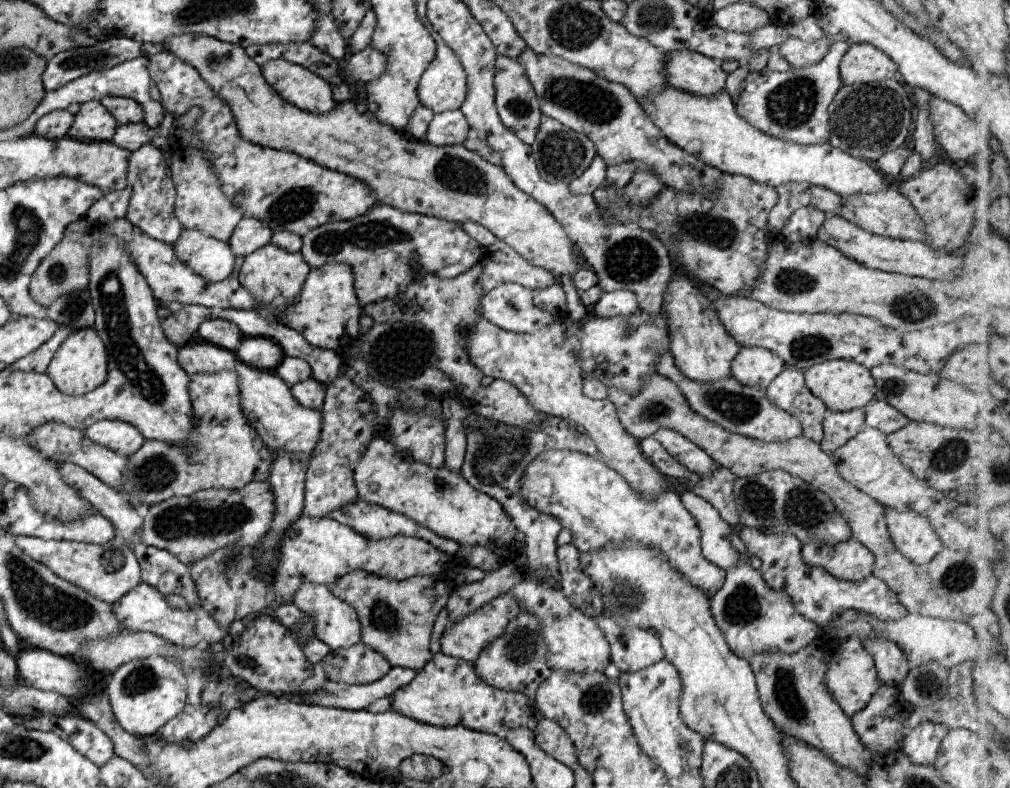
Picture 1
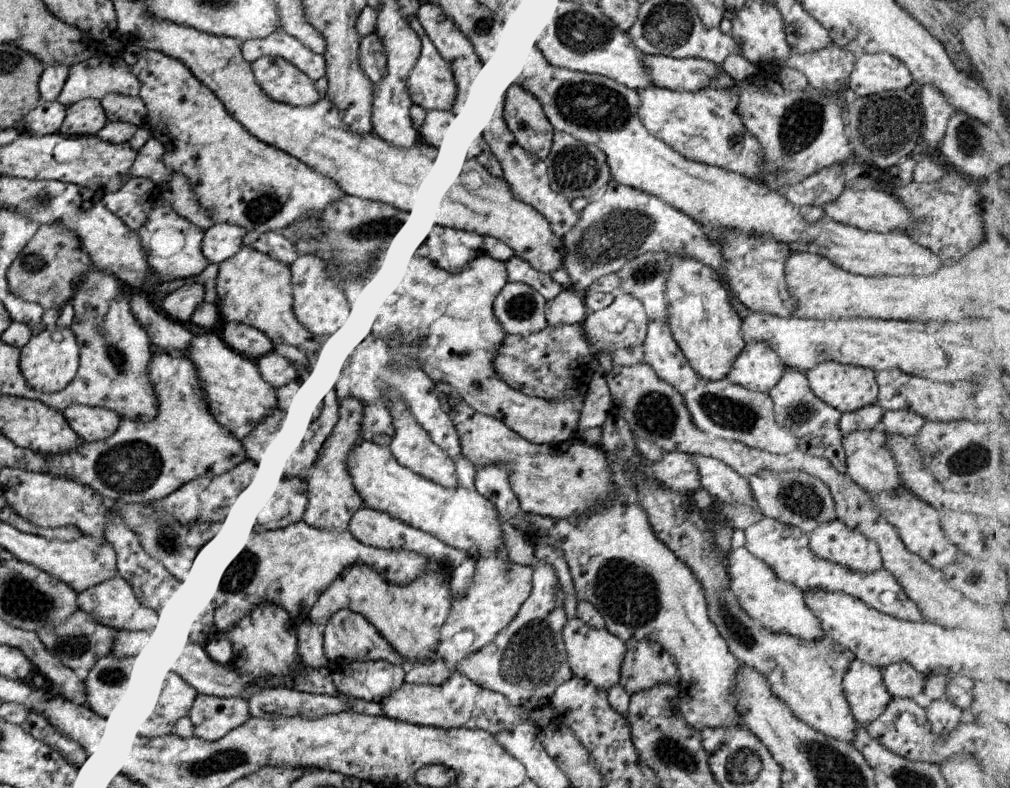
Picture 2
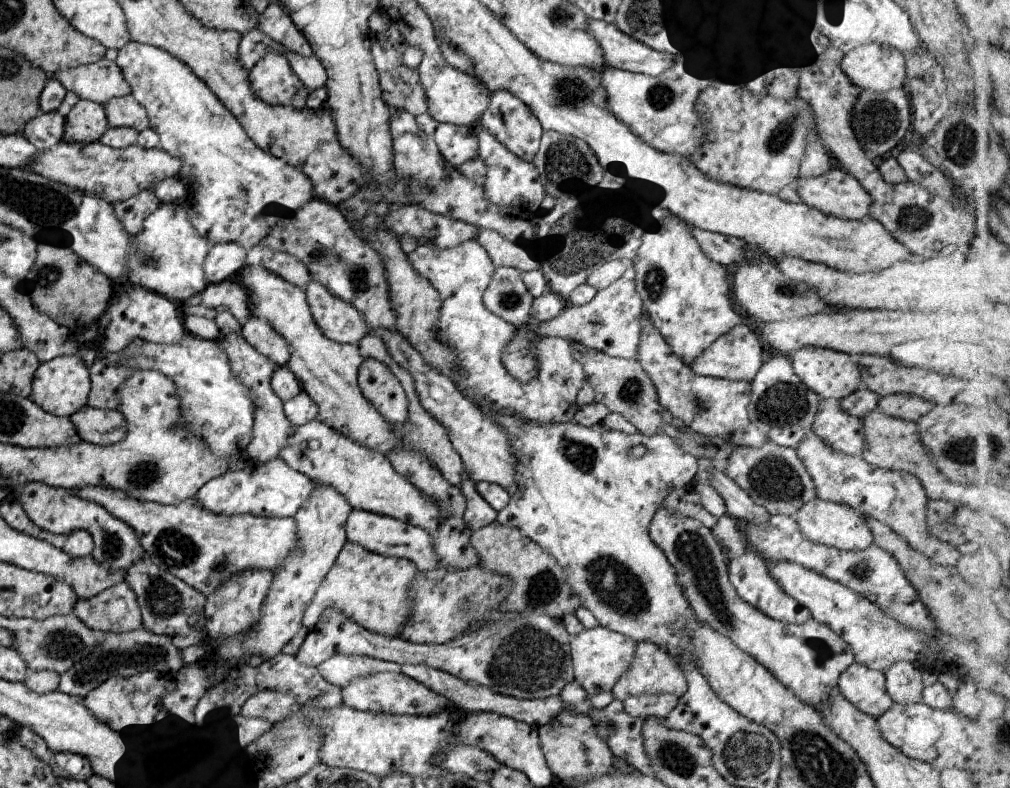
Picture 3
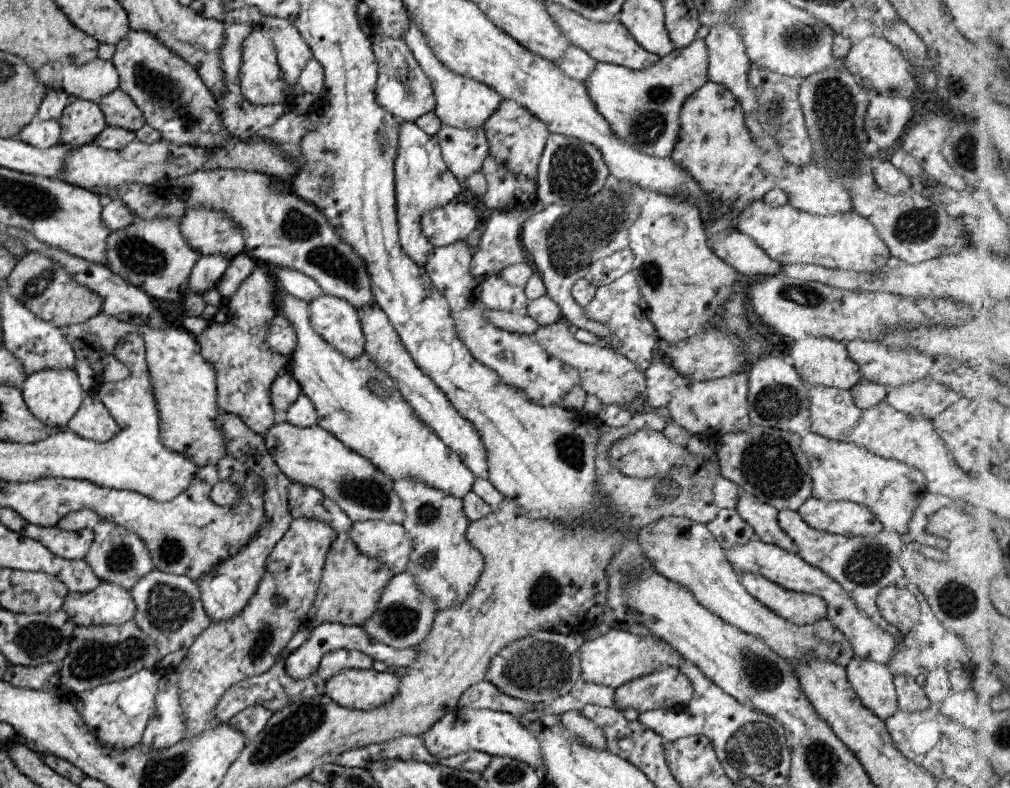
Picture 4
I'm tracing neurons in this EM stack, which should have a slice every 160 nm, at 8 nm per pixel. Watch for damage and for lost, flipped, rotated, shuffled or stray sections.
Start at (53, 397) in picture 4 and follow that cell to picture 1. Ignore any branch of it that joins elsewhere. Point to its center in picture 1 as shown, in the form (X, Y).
(79, 366)

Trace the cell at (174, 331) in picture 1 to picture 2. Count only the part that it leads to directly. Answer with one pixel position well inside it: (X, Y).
(179, 304)

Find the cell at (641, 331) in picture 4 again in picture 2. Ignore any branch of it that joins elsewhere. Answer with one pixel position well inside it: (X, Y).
(622, 326)

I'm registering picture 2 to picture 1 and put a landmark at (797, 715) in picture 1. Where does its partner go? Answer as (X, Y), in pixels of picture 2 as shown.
(802, 718)

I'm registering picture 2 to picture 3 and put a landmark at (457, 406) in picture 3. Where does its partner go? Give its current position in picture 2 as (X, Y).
(464, 410)

